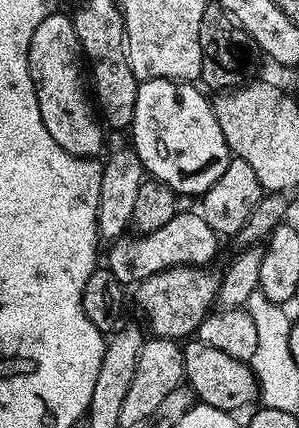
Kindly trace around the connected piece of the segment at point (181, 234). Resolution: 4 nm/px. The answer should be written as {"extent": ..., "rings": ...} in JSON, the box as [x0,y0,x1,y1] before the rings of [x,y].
{"extent":[105,212,221,284],"rings":[[[180,212],[173,216],[173,220],[169,220],[169,224],[157,228],[157,232],[131,237],[124,236],[110,243],[108,250],[111,251],[105,262],[106,269],[111,270],[113,276],[117,276],[117,280],[124,284],[138,284],[149,276],[165,272],[174,266],[207,266],[214,260],[221,242],[220,235],[215,234],[209,224],[205,224],[203,215],[199,212]]]}

